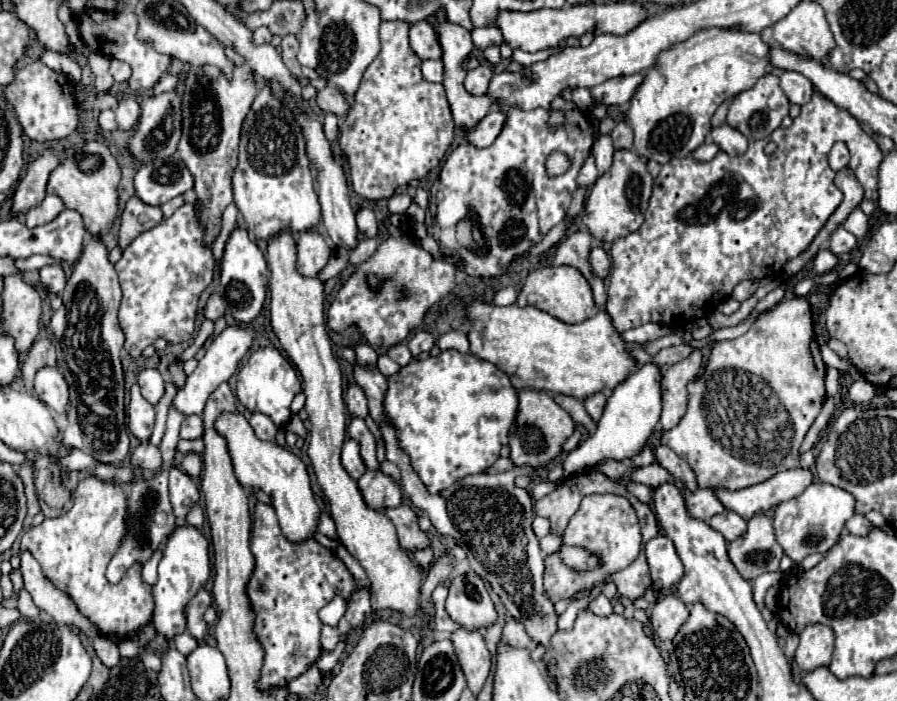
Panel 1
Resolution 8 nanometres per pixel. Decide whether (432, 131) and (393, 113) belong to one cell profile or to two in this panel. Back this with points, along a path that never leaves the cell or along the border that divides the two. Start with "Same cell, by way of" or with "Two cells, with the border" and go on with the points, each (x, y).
Same cell, by way of (412, 113)

